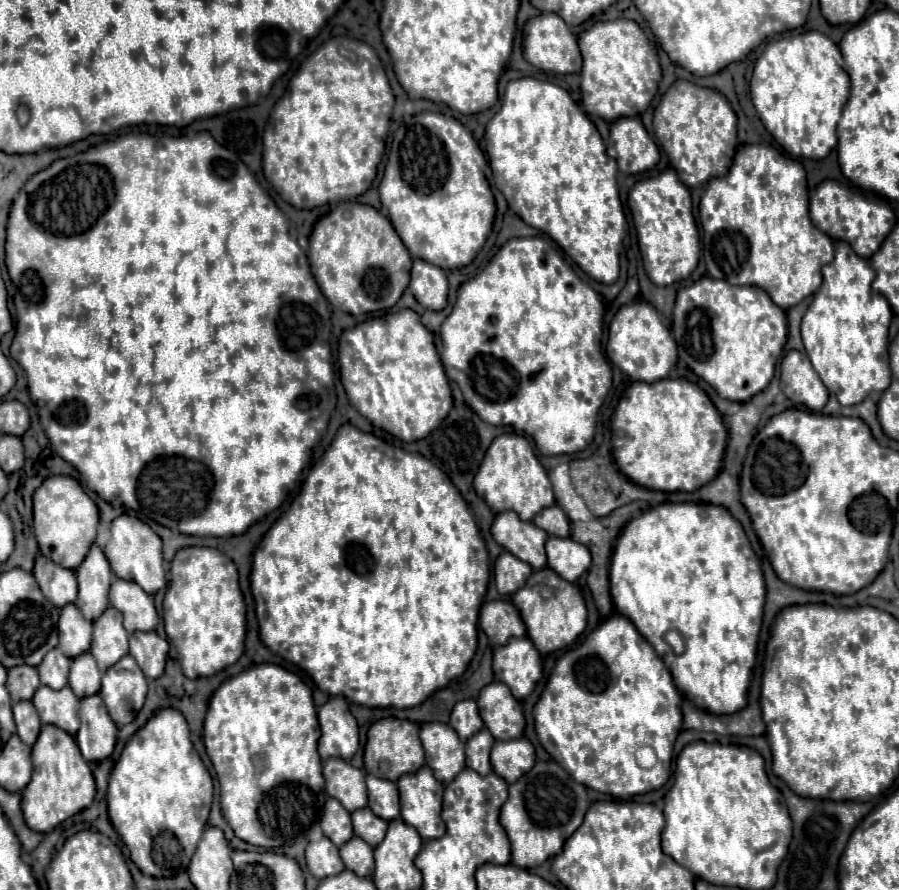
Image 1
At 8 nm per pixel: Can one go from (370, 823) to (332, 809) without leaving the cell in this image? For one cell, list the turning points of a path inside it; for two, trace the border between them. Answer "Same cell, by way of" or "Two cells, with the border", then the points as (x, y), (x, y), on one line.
Two cells, with the border (351, 813), (351, 819), (353, 822), (353, 829), (355, 835)

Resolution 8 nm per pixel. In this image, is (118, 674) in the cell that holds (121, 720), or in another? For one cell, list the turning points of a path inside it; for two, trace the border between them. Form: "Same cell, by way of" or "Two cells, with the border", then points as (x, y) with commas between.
Same cell, by way of (126, 695)

